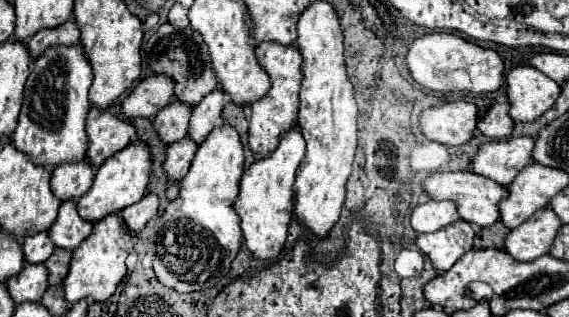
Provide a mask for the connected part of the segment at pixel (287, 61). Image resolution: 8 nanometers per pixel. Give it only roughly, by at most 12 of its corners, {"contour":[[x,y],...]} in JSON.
{"contour":[[260,42],[270,74],[264,98],[250,104],[248,142],[268,156],[298,118],[304,80],[294,46]]}

